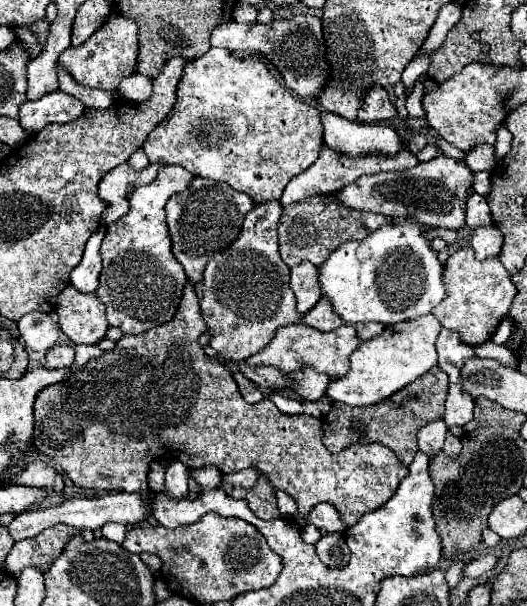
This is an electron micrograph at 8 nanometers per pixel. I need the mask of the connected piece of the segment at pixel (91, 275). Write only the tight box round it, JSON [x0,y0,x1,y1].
[70,226,106,294]

